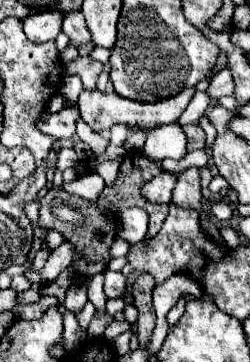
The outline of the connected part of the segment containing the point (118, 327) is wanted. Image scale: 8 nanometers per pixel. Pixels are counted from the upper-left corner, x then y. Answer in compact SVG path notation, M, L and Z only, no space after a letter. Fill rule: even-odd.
M112 321L108 327L106 327L106 331L104 331L104 337L108 339L108 341L114 341L120 333L124 333L124 331L128 331L130 329L130 323L128 321Z

